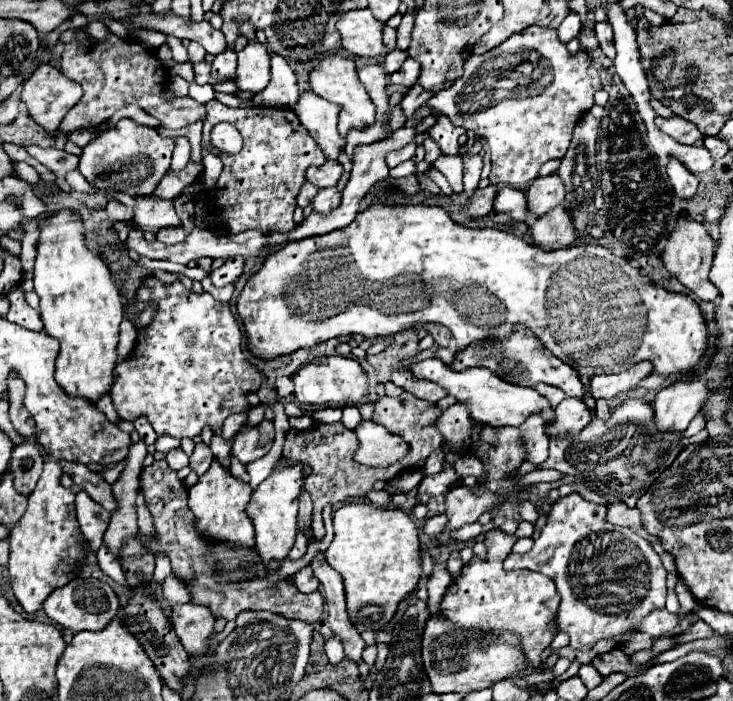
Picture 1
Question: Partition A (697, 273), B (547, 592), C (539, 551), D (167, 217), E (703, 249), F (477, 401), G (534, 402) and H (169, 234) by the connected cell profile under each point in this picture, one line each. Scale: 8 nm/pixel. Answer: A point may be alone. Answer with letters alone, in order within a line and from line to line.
A E
B
C
D
F G
H

